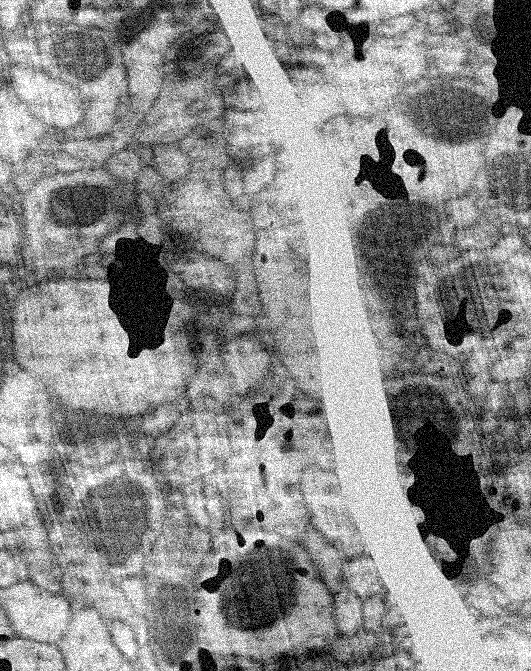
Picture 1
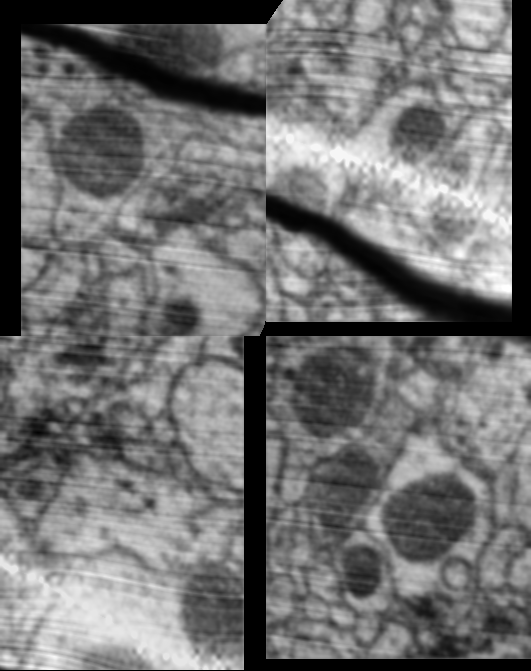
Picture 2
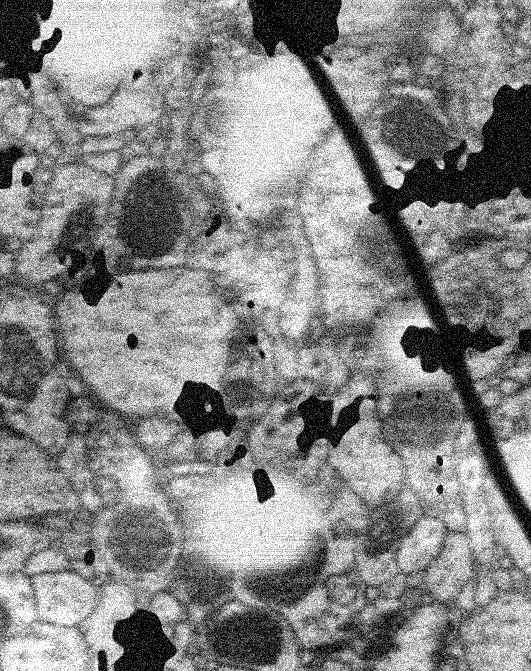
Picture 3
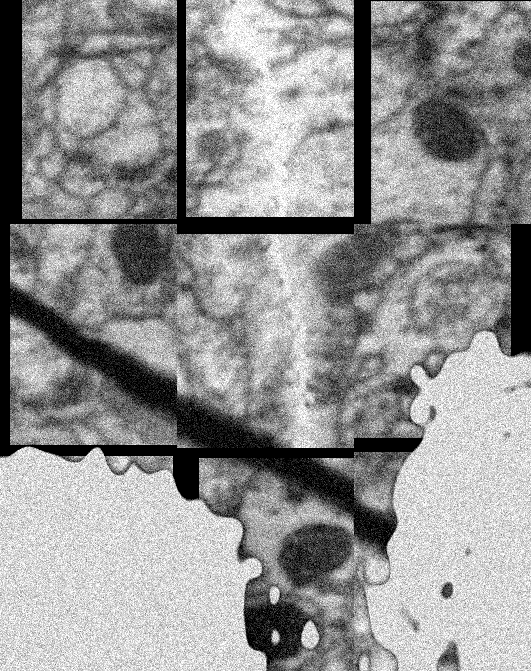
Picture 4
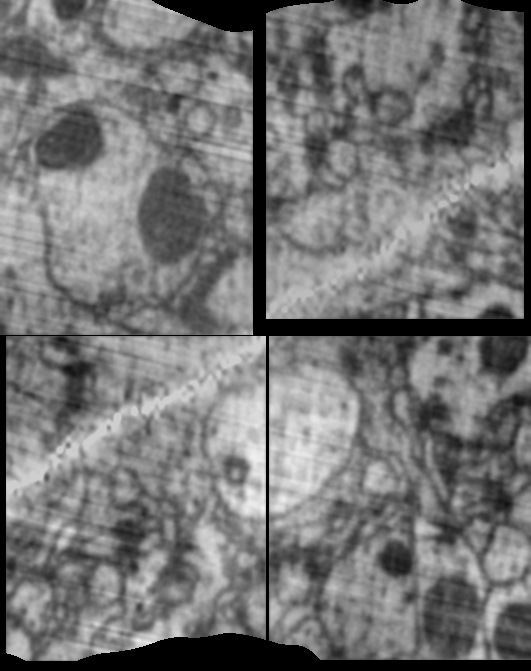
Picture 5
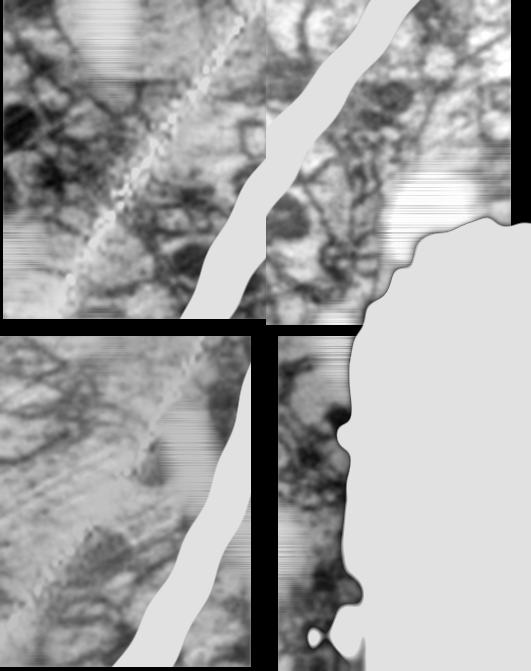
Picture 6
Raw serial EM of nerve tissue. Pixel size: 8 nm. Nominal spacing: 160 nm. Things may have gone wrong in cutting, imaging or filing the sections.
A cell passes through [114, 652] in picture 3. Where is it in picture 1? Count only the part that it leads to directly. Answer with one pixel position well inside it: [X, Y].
[94, 668]

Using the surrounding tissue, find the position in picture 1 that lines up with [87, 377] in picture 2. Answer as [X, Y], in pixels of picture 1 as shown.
[184, 15]

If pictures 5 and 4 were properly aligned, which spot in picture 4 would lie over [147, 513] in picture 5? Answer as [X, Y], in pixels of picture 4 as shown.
[52, 267]

